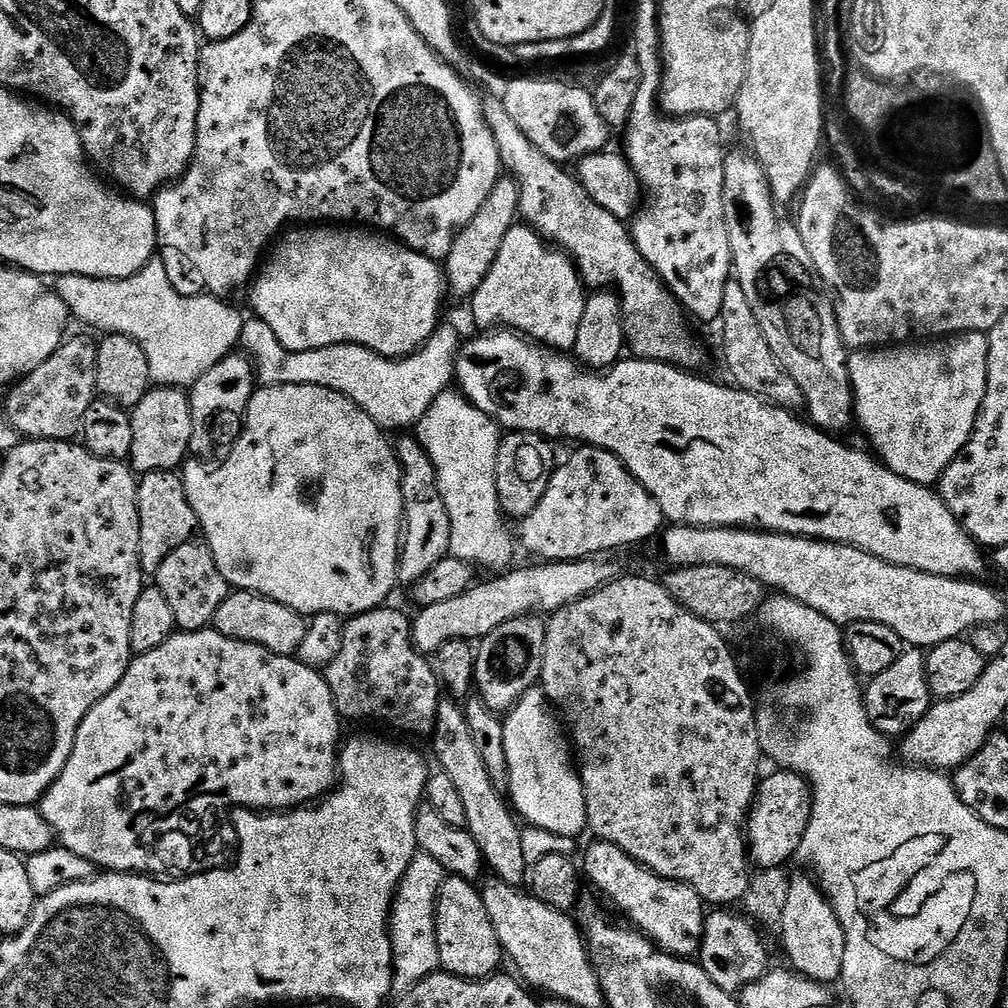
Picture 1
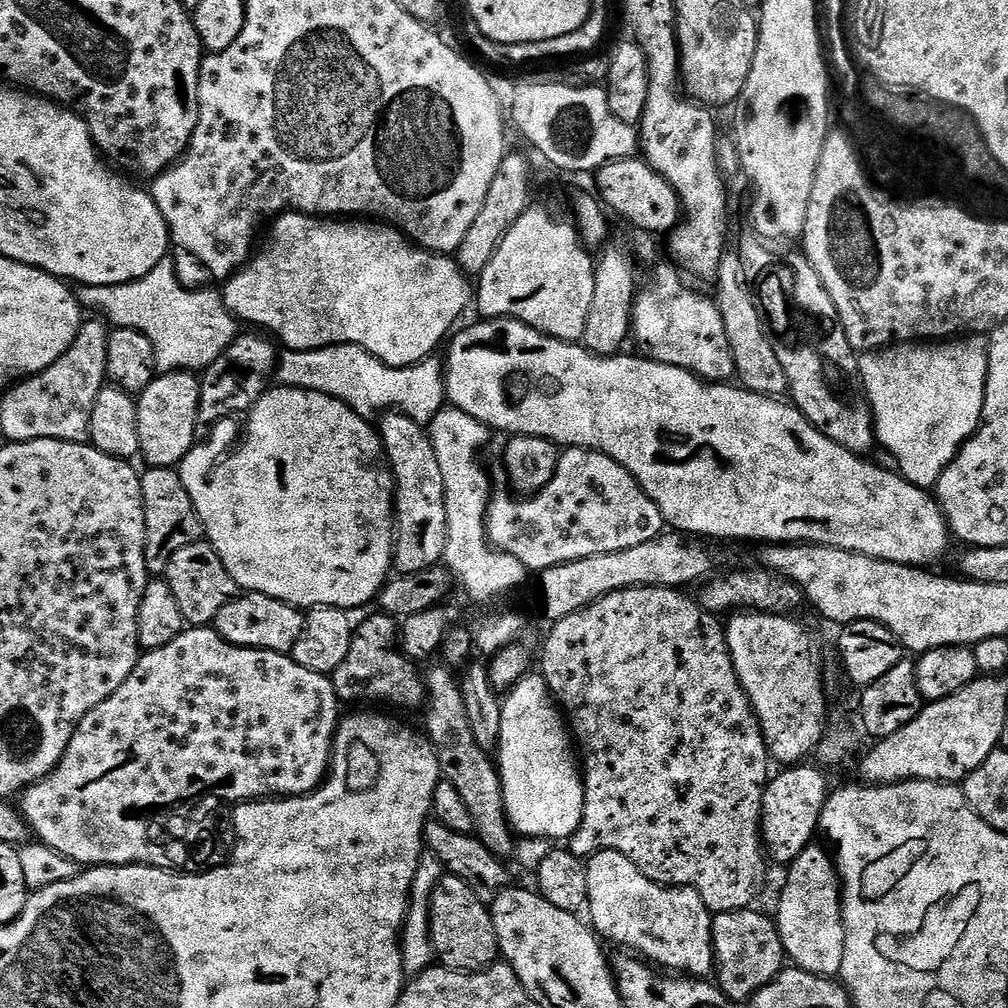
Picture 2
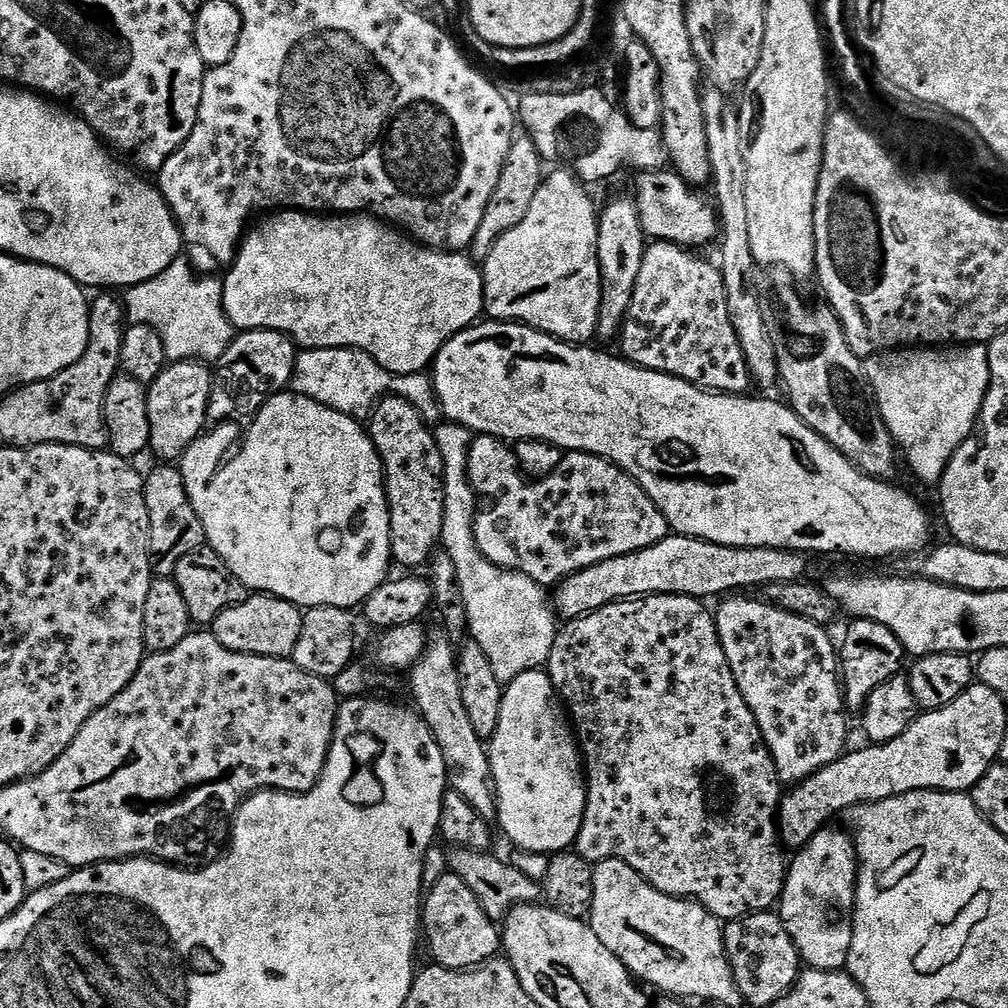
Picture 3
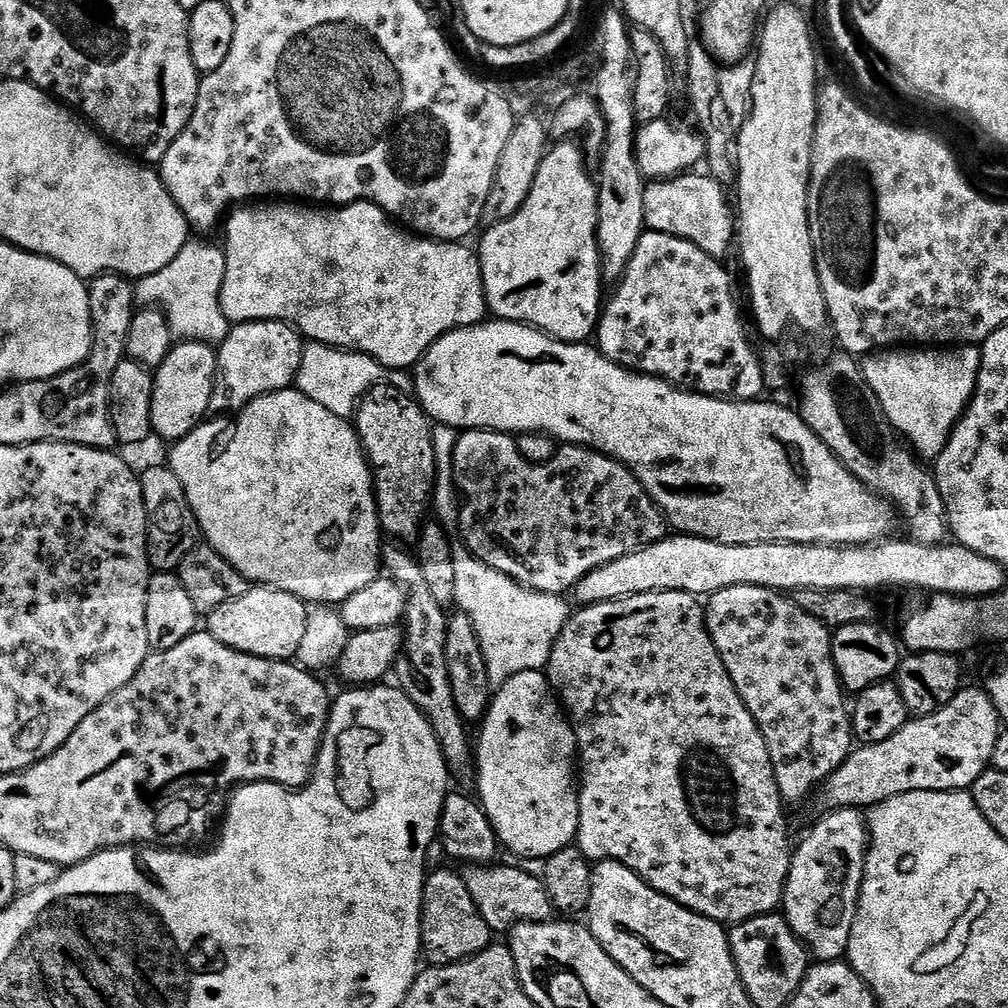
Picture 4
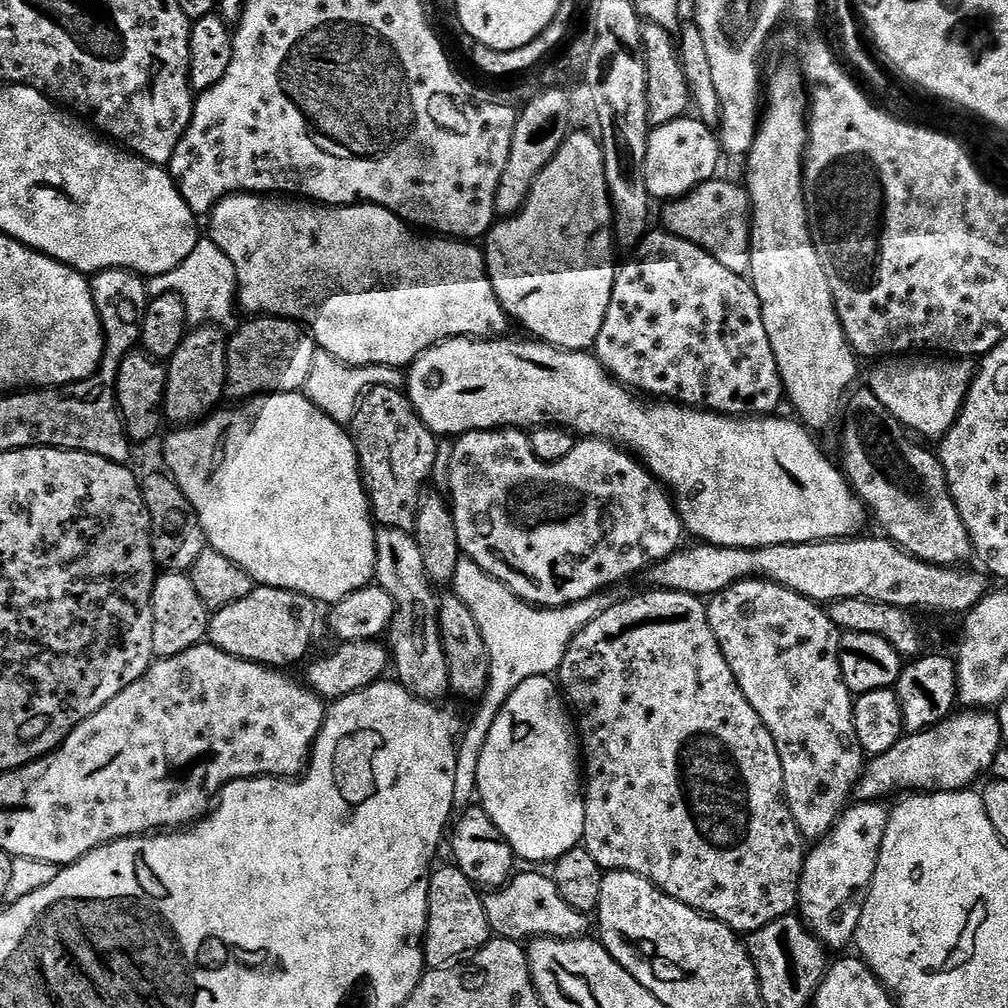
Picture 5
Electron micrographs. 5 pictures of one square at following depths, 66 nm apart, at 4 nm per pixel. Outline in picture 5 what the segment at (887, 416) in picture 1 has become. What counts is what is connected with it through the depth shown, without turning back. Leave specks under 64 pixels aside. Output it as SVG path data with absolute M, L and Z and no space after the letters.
M892 358L880 362L872 372L870 387L882 406L909 433L942 438L955 424L968 394L973 369L964 362L919 364L916 358Z

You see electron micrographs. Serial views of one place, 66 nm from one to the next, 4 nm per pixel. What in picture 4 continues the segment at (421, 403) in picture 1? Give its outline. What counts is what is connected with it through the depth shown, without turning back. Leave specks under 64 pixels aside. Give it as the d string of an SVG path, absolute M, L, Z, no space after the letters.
M312 342L305 347L302 354L302 366L296 375L295 387L306 394L306 398L314 398L318 406L326 406L330 414L352 418L355 417L365 392L375 385L385 383L389 376L389 369L363 353Z

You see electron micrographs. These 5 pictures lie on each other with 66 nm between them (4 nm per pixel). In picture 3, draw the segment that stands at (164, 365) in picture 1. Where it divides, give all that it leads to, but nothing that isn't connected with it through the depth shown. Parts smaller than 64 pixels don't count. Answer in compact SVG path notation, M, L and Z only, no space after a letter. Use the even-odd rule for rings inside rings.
M172 263L164 272L141 284L133 284L122 296L122 308L134 324L150 326L169 361L211 361L223 352L234 335L220 301L219 279L196 277L188 264ZM129 316L129 317L128 317Z

